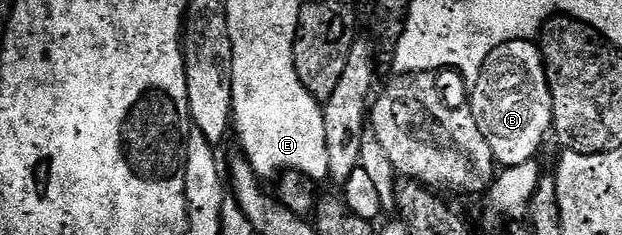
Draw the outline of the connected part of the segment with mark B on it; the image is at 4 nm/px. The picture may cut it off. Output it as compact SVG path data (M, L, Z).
M530 40L500 44L484 60L478 78L473 79L474 91L468 108L492 148L492 156L499 167L519 166L535 161L538 149L554 125L552 92L542 63L542 51Z

